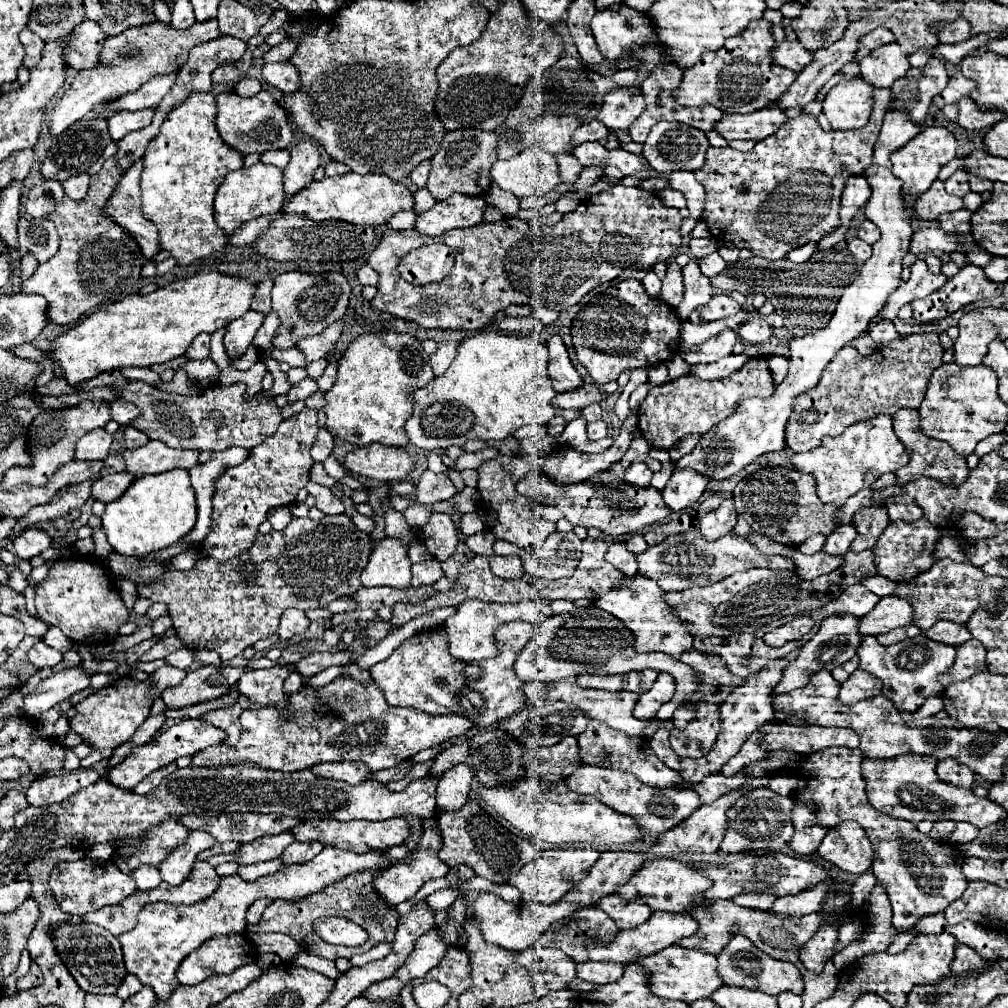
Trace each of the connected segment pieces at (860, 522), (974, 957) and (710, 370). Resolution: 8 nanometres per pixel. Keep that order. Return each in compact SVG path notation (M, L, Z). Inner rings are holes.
M864 507L864 509L856 511L852 523L858 529L858 535L852 541L850 549L858 553L864 549L874 549L878 537L888 527L890 517L888 517L886 507Z
M956 943L956 951L954 951L954 961L950 965L950 975L960 977L960 975L968 975L970 971L978 971L982 973L986 967L990 967L992 963L982 959L972 947L964 945L964 943Z
M750 346L750 350L739 355L731 354L712 365L692 365L690 367L690 373L694 377L700 377L700 379L724 379L728 377L730 373L738 371L744 364L750 359L754 359L758 356L755 346Z

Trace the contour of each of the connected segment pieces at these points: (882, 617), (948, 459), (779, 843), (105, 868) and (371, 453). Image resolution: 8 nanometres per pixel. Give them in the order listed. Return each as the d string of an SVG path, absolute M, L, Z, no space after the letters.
M882 597L880 603L860 619L860 633L862 635L880 635L888 633L896 627L912 625L912 605L900 597Z
M900 409L898 413L894 413L894 433L896 437L904 443L908 455L910 455L910 461L908 465L904 465L902 469L894 471L896 475L896 485L906 485L914 479L920 479L920 477L930 477L930 479L936 479L944 485L950 485L950 487L958 487L962 485L966 479L968 479L968 465L966 465L966 457L962 455L956 455L956 451L952 451L952 447L948 447L948 443L940 443L936 439L928 439L922 429L920 429L920 415L916 409Z
M730 807L720 853L728 855L744 851L778 851L788 845L792 831L792 823L766 823L764 813L758 809Z
M90 857L74 863L58 863L50 873L50 887L54 891L54 899L58 901L60 909L68 915L78 917L84 917L86 913L106 905L118 905L138 889L132 875L122 873L112 861L100 861Z
M372 443L350 453L344 467L356 475L378 481L404 481L414 471L414 461L404 449Z

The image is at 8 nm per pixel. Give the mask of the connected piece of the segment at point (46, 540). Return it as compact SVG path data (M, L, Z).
M24 529L12 543L18 559L32 559L50 547L50 537L40 529Z

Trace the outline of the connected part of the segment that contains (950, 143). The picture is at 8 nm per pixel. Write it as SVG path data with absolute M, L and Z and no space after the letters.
M926 127L920 135L916 135L912 141L908 141L904 147L900 147L896 153L890 155L892 161L892 173L904 181L904 193L906 195L920 195L930 189L932 181L938 179L940 169L950 163L956 157L956 139L954 135L944 127Z

